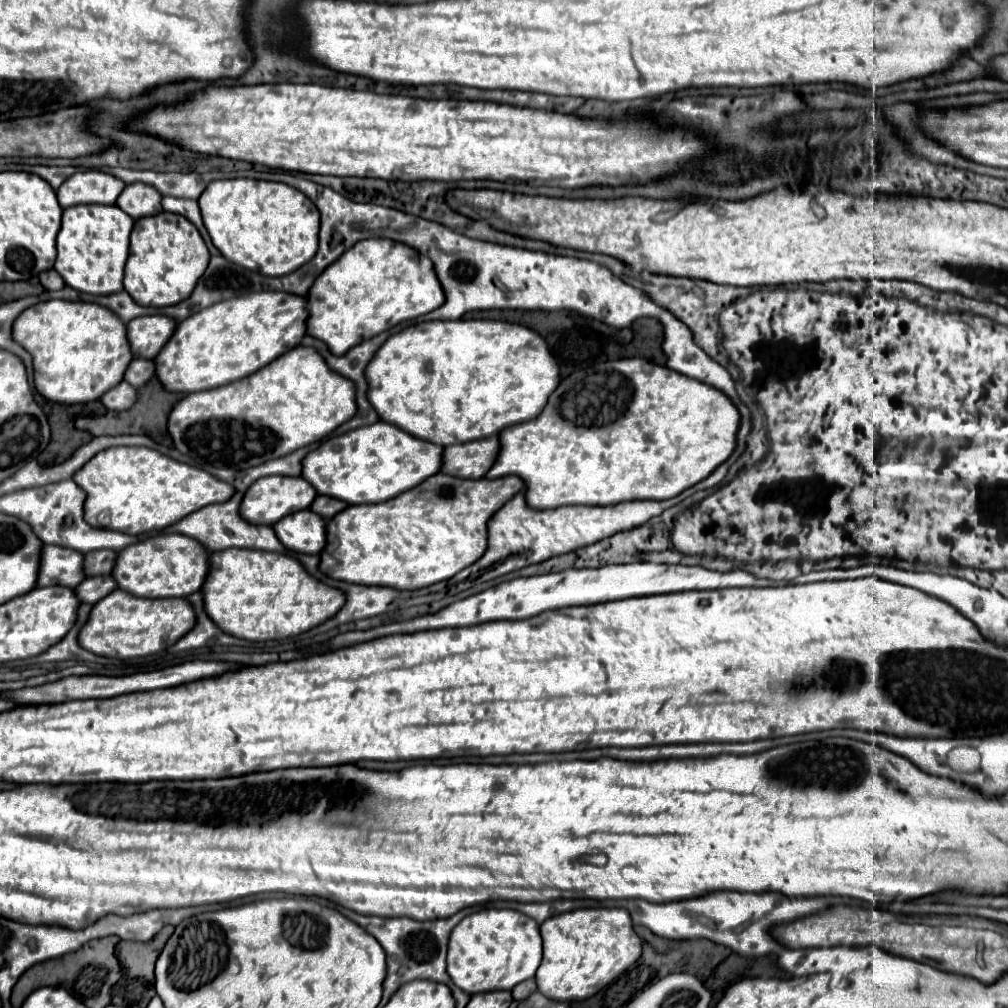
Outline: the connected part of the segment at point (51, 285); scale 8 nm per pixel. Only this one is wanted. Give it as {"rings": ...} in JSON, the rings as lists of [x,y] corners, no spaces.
{"rings":[[[55,269],[43,271],[43,273],[39,275],[39,279],[41,279],[41,285],[43,285],[45,289],[49,289],[49,291],[57,291],[57,289],[63,289],[63,287],[65,287],[65,281],[61,279],[61,275],[59,275]]]}

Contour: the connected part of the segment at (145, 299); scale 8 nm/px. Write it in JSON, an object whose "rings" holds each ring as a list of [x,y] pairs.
{"rings":[[[159,213],[141,217],[131,231],[129,259],[125,265],[125,291],[139,303],[151,307],[175,305],[191,295],[197,279],[205,273],[209,263],[207,245],[197,227],[175,213]]]}

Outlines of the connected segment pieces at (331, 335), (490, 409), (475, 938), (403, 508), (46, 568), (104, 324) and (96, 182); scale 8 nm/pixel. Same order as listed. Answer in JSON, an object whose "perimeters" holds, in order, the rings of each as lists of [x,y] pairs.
{"perimeters":[[[[389,239],[359,241],[331,263],[309,289],[307,335],[327,343],[333,355],[343,355],[355,343],[437,309],[443,299],[433,263],[425,255]]],[[[485,319],[423,321],[405,327],[383,343],[365,367],[365,379],[369,379],[369,403],[373,403],[381,421],[447,447],[457,441],[467,443],[469,439],[497,435],[503,427],[535,419],[559,385],[559,367],[547,343],[523,325]]],[[[483,909],[467,915],[449,937],[447,973],[453,983],[469,995],[513,989],[517,983],[531,979],[541,965],[543,947],[539,923],[513,909]]],[[[437,473],[421,485],[405,491],[385,503],[349,505],[327,523],[327,545],[321,551],[319,569],[337,581],[361,585],[385,585],[397,591],[413,591],[447,581],[461,569],[473,565],[487,549],[487,521],[511,497],[523,489],[515,475],[501,479],[461,479]]],[[[43,545],[37,587],[63,585],[75,589],[85,579],[81,571],[81,561],[83,555],[79,551],[57,545]]],[[[51,299],[25,309],[13,321],[13,339],[33,357],[33,383],[39,395],[55,403],[89,403],[121,383],[131,351],[125,323],[97,303]]],[[[81,171],[71,175],[57,191],[59,205],[71,207],[71,205],[81,205],[81,203],[103,203],[103,205],[113,205],[123,191],[125,183],[121,179],[103,173],[103,171]]]]}

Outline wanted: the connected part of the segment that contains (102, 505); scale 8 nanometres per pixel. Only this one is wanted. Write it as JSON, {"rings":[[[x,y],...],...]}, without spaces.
{"rings":[[[111,447],[111,449],[105,449],[105,451],[97,453],[93,459],[89,459],[89,463],[85,463],[85,467],[81,467],[77,471],[77,475],[73,475],[71,479],[87,493],[85,521],[91,527],[121,531],[127,535],[161,531],[161,529],[177,523],[185,515],[205,507],[205,505],[227,501],[235,493],[235,489],[229,483],[209,475],[207,471],[179,463],[179,461],[165,457],[159,451],[147,449],[147,447]]]}

